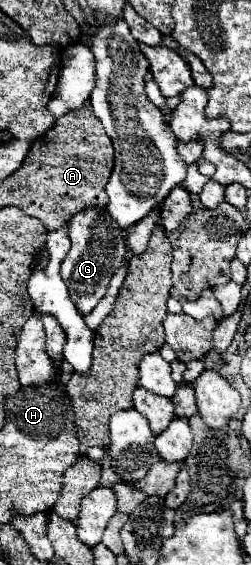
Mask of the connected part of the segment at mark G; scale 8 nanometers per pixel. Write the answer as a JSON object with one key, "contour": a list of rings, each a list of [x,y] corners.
{"contour":[[[86,208],[78,212],[78,216],[70,218],[70,242],[72,248],[68,256],[62,260],[60,276],[68,286],[70,298],[76,304],[78,312],[86,316],[106,294],[114,270],[118,270],[118,266],[124,260],[126,244],[122,238],[122,228],[114,226],[114,220],[100,208]]]}

